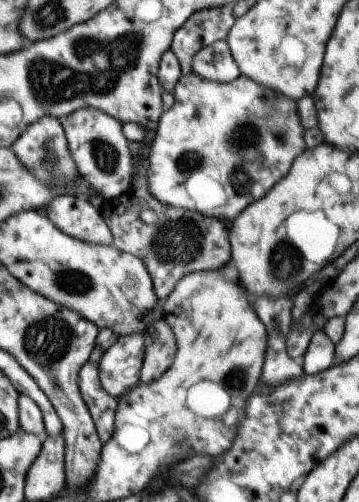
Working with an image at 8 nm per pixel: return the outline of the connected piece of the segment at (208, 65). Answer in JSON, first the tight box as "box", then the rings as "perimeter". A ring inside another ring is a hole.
{"box":[193,40,243,83],"perimeter":[[[226,40],[201,49],[194,58],[193,68],[203,78],[226,83],[243,75]]]}

